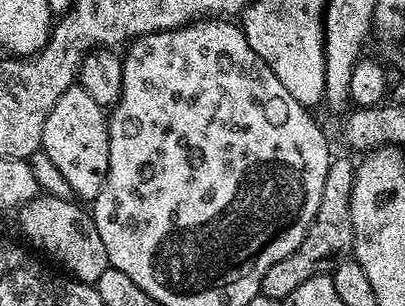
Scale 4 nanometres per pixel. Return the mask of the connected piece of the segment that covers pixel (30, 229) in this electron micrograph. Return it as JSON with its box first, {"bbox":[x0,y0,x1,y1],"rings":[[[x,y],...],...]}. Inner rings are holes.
{"bbox":[17,195,109,283],"rings":[[[40,195],[18,210],[17,217],[20,231],[31,240],[30,248],[38,251],[44,258],[52,257],[56,261],[54,264],[74,280],[93,283],[101,279],[101,274],[109,267],[105,243],[101,243],[95,221],[82,204],[71,199]]]}

